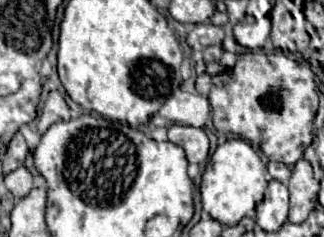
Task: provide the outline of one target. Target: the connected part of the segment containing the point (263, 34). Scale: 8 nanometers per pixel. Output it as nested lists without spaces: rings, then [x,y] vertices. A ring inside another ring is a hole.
[[[246,16],[242,22],[238,22],[234,26],[236,42],[248,50],[262,48],[268,34],[270,34],[270,20],[268,18],[256,20],[254,16]]]

